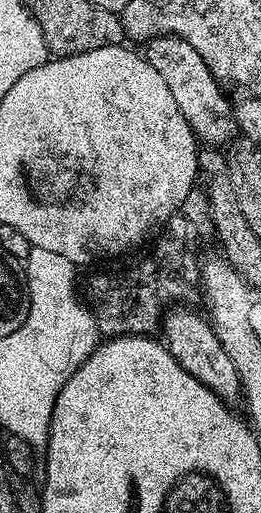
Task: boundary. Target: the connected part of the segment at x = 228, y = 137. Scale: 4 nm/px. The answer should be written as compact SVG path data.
M161 34L159 38L151 38L145 43L144 56L148 64L152 64L156 72L160 72L164 84L168 84L168 92L172 92L176 108L180 108L184 120L188 120L199 143L207 142L210 145L207 147L222 148L218 146L235 141L236 123L232 117L231 99L222 95L223 87L208 68L208 64L204 64L204 56L200 56L200 52L196 52L196 48L188 44L188 40L177 38L174 34Z

